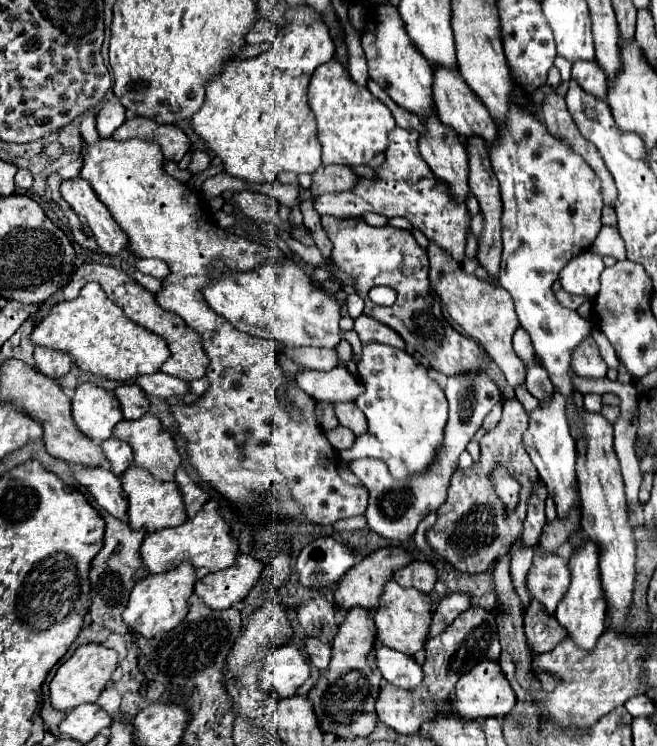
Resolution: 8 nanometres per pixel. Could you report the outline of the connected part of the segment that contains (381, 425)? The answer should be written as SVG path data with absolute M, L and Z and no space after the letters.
M378 342L362 346L358 376L366 390L356 398L356 404L368 418L368 430L356 438L352 448L337 451L340 461L382 460L388 466L390 476L400 482L424 474L444 446L444 426L448 422L448 400L444 390L410 354Z

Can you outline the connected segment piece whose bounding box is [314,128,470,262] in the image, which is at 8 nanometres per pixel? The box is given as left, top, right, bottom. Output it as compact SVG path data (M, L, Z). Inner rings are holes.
M392 130L392 138L386 150L386 162L376 168L378 180L362 178L360 184L350 192L324 194L314 200L314 208L320 216L336 216L336 218L360 218L364 212L376 212L386 218L402 216L408 218L414 228L422 230L428 240L444 246L458 262L464 258L466 234L470 228L470 216L466 206L452 202L448 194L444 194L444 186L432 178L428 164L420 158L418 152L418 136L416 130Z

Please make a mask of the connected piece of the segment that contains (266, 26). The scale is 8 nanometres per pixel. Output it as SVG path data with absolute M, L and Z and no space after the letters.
M256 18L252 30L246 34L246 42L248 44L260 44L264 40L272 40L276 36L276 30L270 22L266 22L266 18Z

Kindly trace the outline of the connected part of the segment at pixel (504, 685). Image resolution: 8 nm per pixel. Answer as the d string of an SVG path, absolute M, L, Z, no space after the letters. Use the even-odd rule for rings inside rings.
M478 662L476 668L472 668L468 674L464 674L458 682L456 682L456 694L454 694L454 710L456 716L464 722L474 722L474 720L486 720L486 718L504 718L506 714L512 712L516 704L516 696L506 680L506 676L502 674L498 662Z

